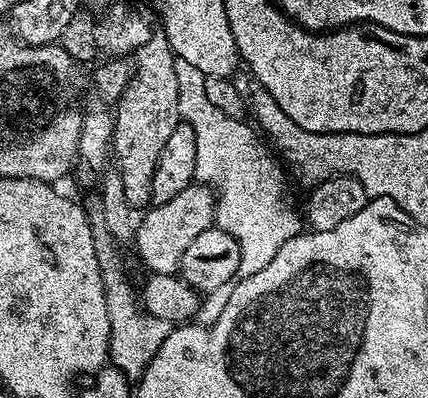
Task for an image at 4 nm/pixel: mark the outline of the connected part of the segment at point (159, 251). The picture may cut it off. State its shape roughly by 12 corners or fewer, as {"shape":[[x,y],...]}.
{"shape":[[192,185],[146,212],[133,246],[148,272],[178,272],[214,221],[215,196]]}

